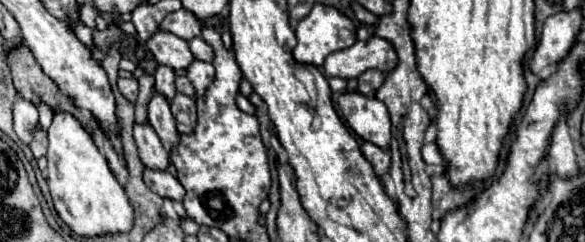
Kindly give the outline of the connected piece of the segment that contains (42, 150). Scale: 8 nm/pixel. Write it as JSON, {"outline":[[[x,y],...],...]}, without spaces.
{"outline":[[[37,126],[35,138],[33,138],[33,142],[29,144],[29,148],[31,148],[31,152],[33,152],[33,156],[35,156],[37,160],[47,154],[47,136],[45,136],[45,132],[43,132],[39,126]]]}

